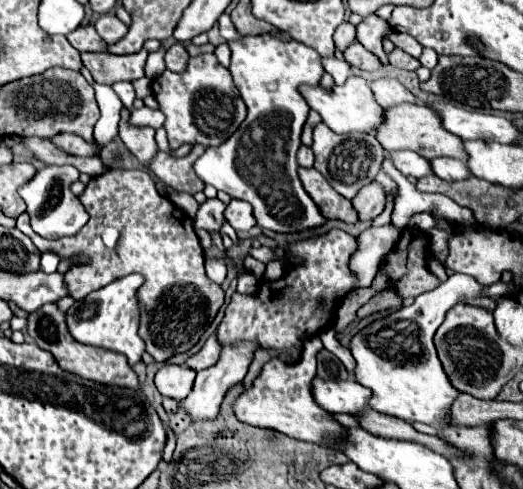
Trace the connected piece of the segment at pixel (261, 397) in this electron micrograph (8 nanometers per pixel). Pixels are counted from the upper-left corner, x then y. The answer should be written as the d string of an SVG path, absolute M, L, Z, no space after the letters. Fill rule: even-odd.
M313 335L307 339L305 355L299 363L287 365L279 361L277 357L271 357L263 367L261 373L253 379L251 389L245 389L233 403L233 413L241 423L261 427L261 429L273 429L277 433L283 433L291 439L299 441L311 441L311 443L325 443L329 437L341 439L343 427L329 417L327 411L323 411L315 399L311 399L311 379L315 375L315 355L323 349L319 335Z

